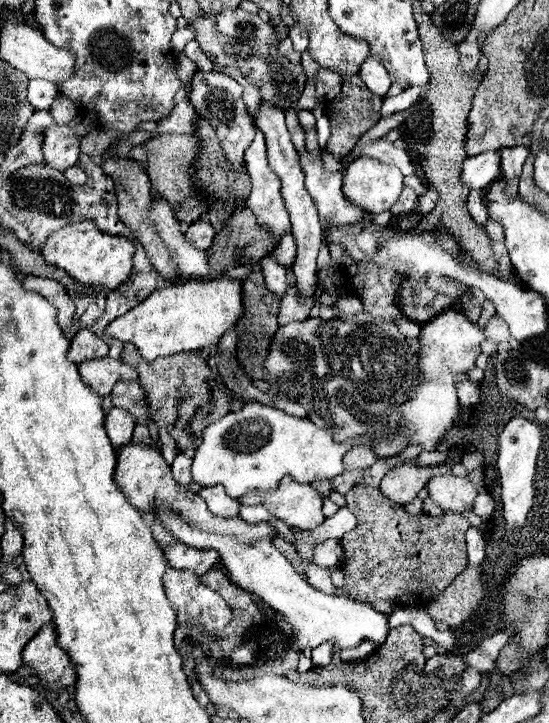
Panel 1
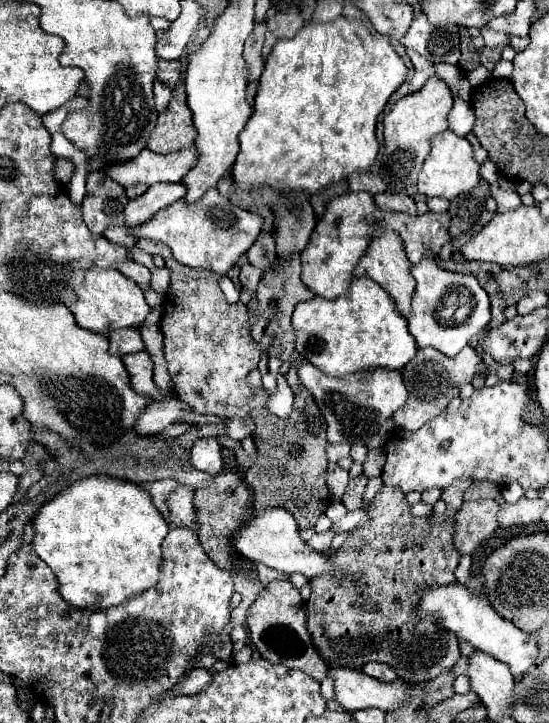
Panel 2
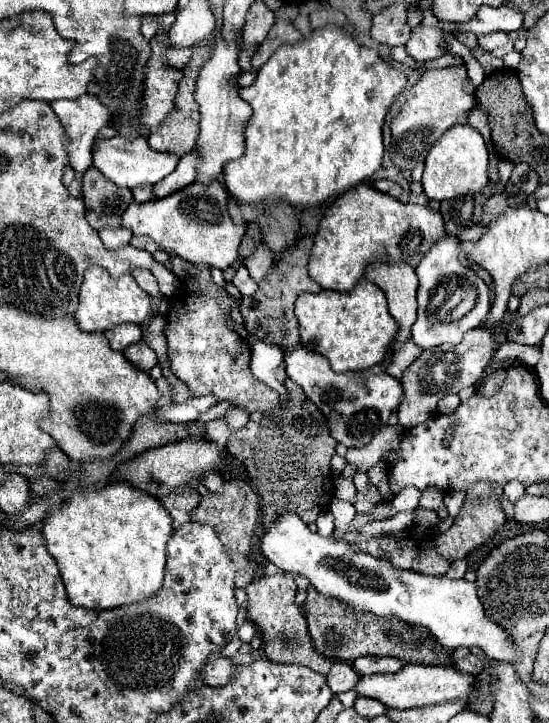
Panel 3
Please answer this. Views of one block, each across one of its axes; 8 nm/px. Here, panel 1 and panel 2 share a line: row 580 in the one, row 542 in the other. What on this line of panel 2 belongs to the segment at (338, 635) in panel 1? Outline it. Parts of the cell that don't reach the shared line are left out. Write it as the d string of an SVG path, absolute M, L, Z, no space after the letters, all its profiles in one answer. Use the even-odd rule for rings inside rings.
M268 508L264 514L254 516L252 522L248 522L238 532L238 538L234 538L234 546L246 558L250 558L254 562L262 562L262 564L266 564L266 566L270 566L282 574L288 574L288 576L294 572L300 572L306 578L316 578L322 574L336 574L338 576L338 572L332 566L332 560L326 554L312 550L300 538L300 530L298 530L296 520L284 508Z

